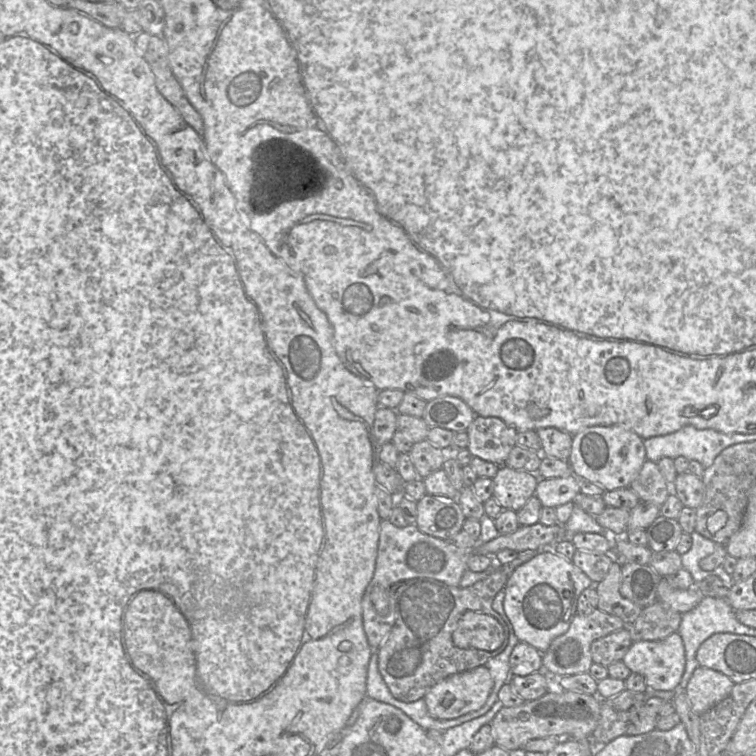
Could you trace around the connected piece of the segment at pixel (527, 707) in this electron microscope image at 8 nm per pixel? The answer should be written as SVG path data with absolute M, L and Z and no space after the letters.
M552 677L549 678L549 691L536 700L524 701L519 706L502 707L489 723L495 745L509 752L523 750L524 745L533 739L555 736L559 739L590 739L600 720L601 699L598 694L589 695L582 692L561 689Z

